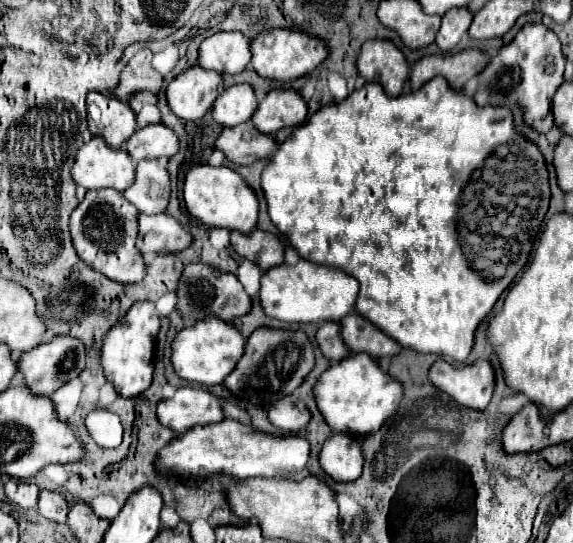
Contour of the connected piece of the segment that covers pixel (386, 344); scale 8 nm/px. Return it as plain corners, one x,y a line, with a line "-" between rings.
353,314
341,320
341,338
353,354
365,352
373,358
381,358
395,356
397,352
401,352
401,348
397,348
397,344
393,344
389,336
381,336
381,332
373,328
373,324
365,324
361,316

